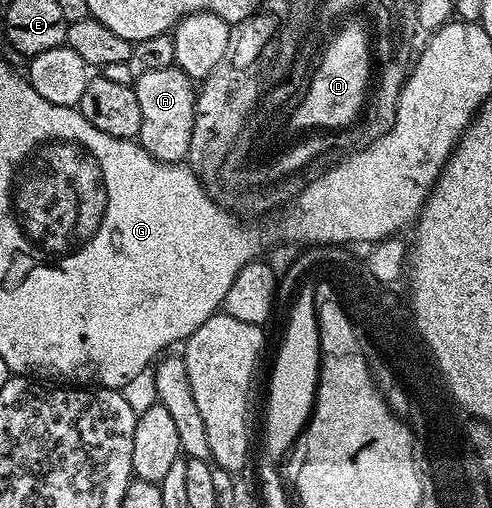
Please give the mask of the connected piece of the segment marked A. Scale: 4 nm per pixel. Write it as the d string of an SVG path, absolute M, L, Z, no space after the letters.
M175 65L157 70L141 69L134 78L138 108L142 108L142 128L138 139L140 147L158 162L179 163L187 159L190 132L194 128L196 91L193 79Z

